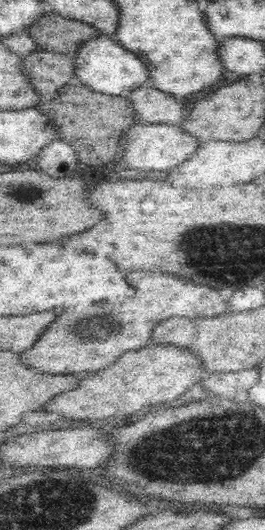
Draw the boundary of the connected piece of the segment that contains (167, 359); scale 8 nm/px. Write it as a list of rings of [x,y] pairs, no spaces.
[[[156,345],[130,351],[124,353],[114,365],[86,377],[76,389],[56,395],[44,411],[58,411],[64,419],[108,419],[116,413],[132,415],[144,407],[178,399],[184,391],[198,383],[198,375],[204,371],[200,363],[198,357],[174,345]]]

